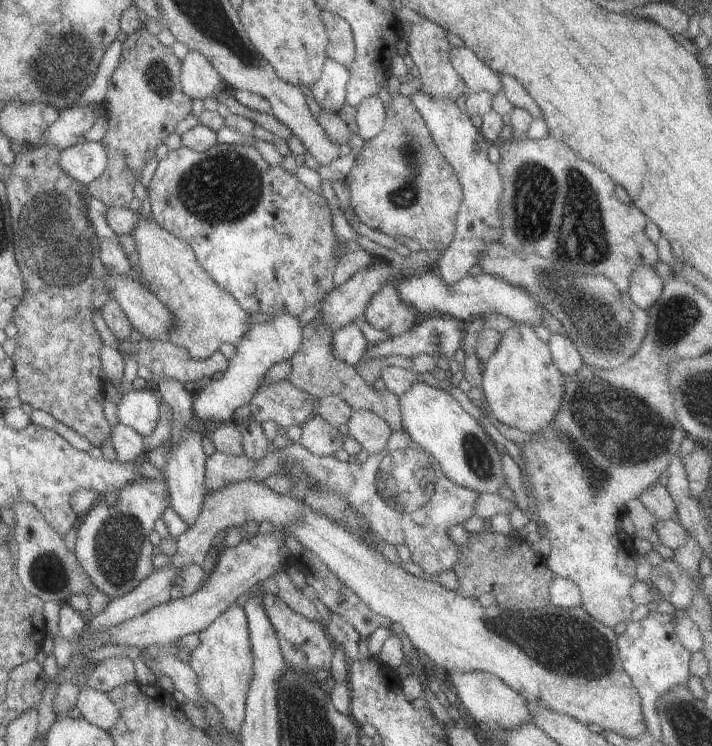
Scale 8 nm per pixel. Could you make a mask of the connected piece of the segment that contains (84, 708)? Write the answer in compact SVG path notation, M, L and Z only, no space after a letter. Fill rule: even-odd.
M81 686L79 694L77 694L77 710L81 714L81 718L85 718L87 722L109 730L117 724L119 718L119 710L117 706L109 700L109 696L105 692Z

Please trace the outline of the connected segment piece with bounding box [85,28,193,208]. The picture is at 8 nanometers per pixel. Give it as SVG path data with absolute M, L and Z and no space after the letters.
M145 28L127 36L101 104L101 114L109 124L107 134L101 138L107 152L107 166L99 178L85 186L87 194L101 200L105 206L129 206L135 196L131 190L133 180L139 178L143 164L155 156L155 146L163 144L167 134L171 134L175 126L191 114L193 100L181 92L179 76L181 60L173 56L171 46L161 46L153 34L145 32Z

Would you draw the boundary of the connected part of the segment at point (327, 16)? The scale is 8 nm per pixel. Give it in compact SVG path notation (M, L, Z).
M319 12L319 18L327 34L327 48L325 48L327 60L351 68L351 62L355 58L355 42L351 26L341 16L331 12Z

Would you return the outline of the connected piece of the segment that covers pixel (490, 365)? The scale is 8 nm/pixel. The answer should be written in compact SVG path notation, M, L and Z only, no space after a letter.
M515 324L501 334L501 342L485 364L481 364L481 388L485 410L495 420L519 428L521 432L539 432L559 412L565 384L561 372L551 362L551 352L533 326Z

